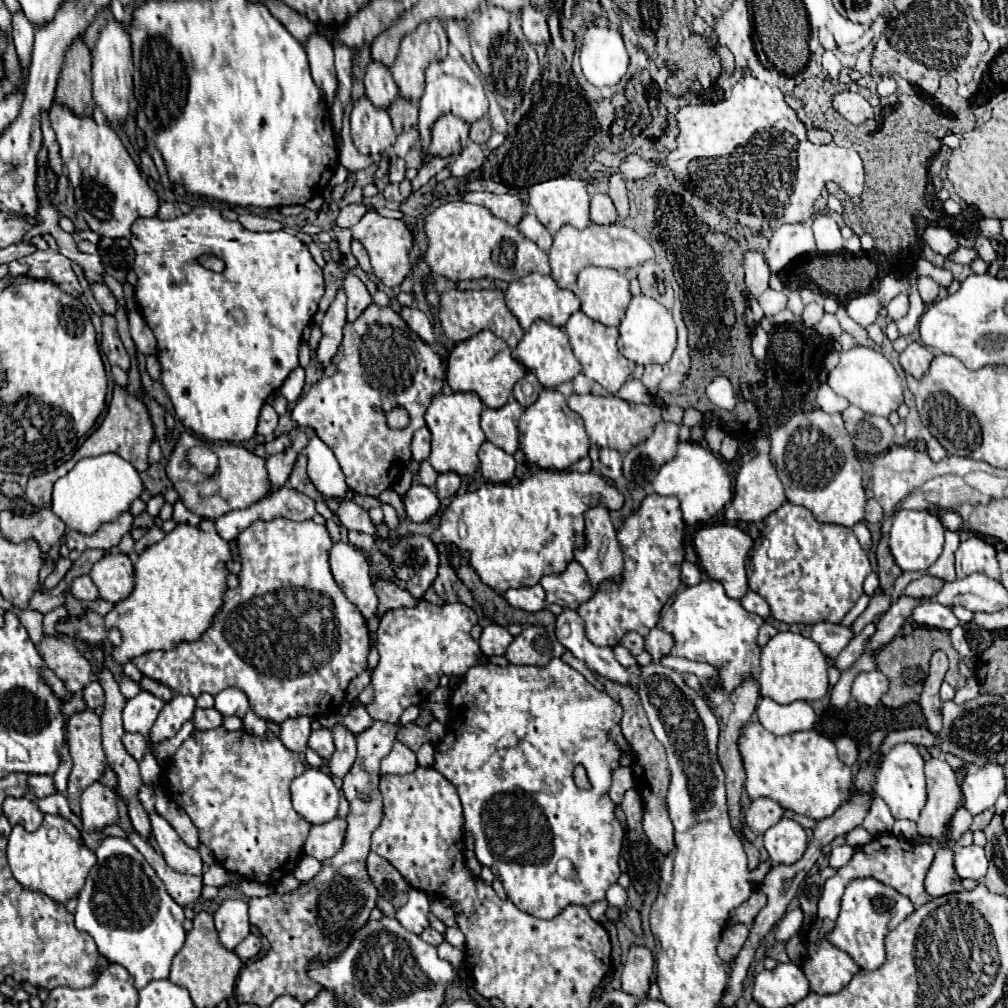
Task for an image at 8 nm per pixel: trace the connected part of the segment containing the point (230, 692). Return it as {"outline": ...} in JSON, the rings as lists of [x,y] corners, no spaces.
{"outline":[[[228,687],[224,691],[220,691],[216,697],[216,709],[224,715],[224,717],[230,717],[230,715],[240,715],[244,717],[244,713],[248,711],[248,697],[244,695],[242,689],[238,687]]]}

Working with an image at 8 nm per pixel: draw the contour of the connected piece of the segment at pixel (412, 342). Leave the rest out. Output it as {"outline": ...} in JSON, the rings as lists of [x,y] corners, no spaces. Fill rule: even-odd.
{"outline":[[[372,303],[360,319],[344,325],[342,359],[336,373],[312,385],[292,409],[292,419],[300,427],[312,427],[334,451],[354,493],[378,497],[412,461],[412,435],[426,425],[424,411],[432,395],[442,391],[444,377],[442,359],[432,345],[424,343],[392,307]],[[394,407],[408,411],[408,427],[392,429],[388,425],[386,415]]]}

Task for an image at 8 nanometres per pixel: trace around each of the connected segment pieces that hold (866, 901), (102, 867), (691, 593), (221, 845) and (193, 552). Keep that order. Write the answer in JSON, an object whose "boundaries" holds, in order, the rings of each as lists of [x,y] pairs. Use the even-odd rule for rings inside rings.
{"boundaries":[[[[856,879],[848,883],[844,897],[842,897],[842,909],[836,921],[834,931],[828,935],[830,943],[844,949],[852,955],[852,959],[862,969],[876,969],[884,963],[884,937],[890,929],[894,929],[898,923],[902,923],[910,913],[914,911],[914,905],[908,897],[900,895],[892,887],[876,881],[876,879]]],[[[106,837],[96,849],[98,865],[92,867],[84,889],[78,897],[78,907],[74,913],[76,927],[90,933],[98,945],[98,951],[110,961],[128,969],[134,977],[136,989],[142,989],[154,979],[166,979],[170,973],[170,963],[174,955],[184,945],[184,909],[168,895],[164,883],[156,875],[156,871],[148,865],[148,861],[140,855],[140,851],[128,843],[128,839]]],[[[712,579],[680,589],[660,619],[662,629],[674,639],[672,655],[716,665],[724,673],[720,677],[724,691],[734,691],[746,677],[758,679],[760,647],[756,645],[756,637],[762,623],[762,617],[748,613],[740,601],[726,597],[722,583]]],[[[216,727],[210,731],[194,731],[192,737],[180,745],[166,767],[166,793],[190,815],[198,827],[200,841],[214,853],[216,861],[226,871],[236,871],[250,881],[270,885],[278,883],[294,869],[312,827],[300,813],[294,811],[288,789],[290,781],[304,769],[306,765],[300,761],[300,755],[288,751],[272,731],[254,735],[244,729],[228,731],[224,727]]],[[[202,519],[202,523],[200,523],[198,527],[192,527],[192,525],[178,525],[174,531],[166,533],[166,537],[164,537],[162,541],[158,541],[158,543],[154,543],[152,547],[144,549],[144,551],[138,555],[138,559],[134,561],[134,591],[132,591],[124,601],[118,601],[118,603],[112,607],[112,611],[108,611],[108,613],[104,615],[104,625],[106,625],[106,629],[108,629],[108,631],[110,631],[110,629],[118,629],[120,635],[122,635],[122,643],[120,643],[118,647],[106,645],[106,655],[110,655],[116,663],[124,665],[124,663],[128,663],[130,659],[136,659],[136,657],[140,657],[140,655],[144,655],[144,653],[148,653],[148,651],[156,651],[156,649],[168,651],[168,649],[178,647],[178,645],[184,643],[184,641],[188,641],[188,643],[198,641],[198,639],[208,631],[214,613],[222,607],[222,595],[224,595],[224,591],[226,591],[226,575],[228,575],[228,571],[226,571],[226,561],[228,561],[228,557],[230,557],[230,545],[216,533],[212,521],[208,521],[208,519]]]]}

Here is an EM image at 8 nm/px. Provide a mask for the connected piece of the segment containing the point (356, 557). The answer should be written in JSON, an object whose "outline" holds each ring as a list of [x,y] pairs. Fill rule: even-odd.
{"outline":[[[338,541],[330,549],[330,569],[344,595],[362,611],[366,619],[370,619],[376,611],[378,599],[370,579],[370,563],[364,553],[352,543]]]}

